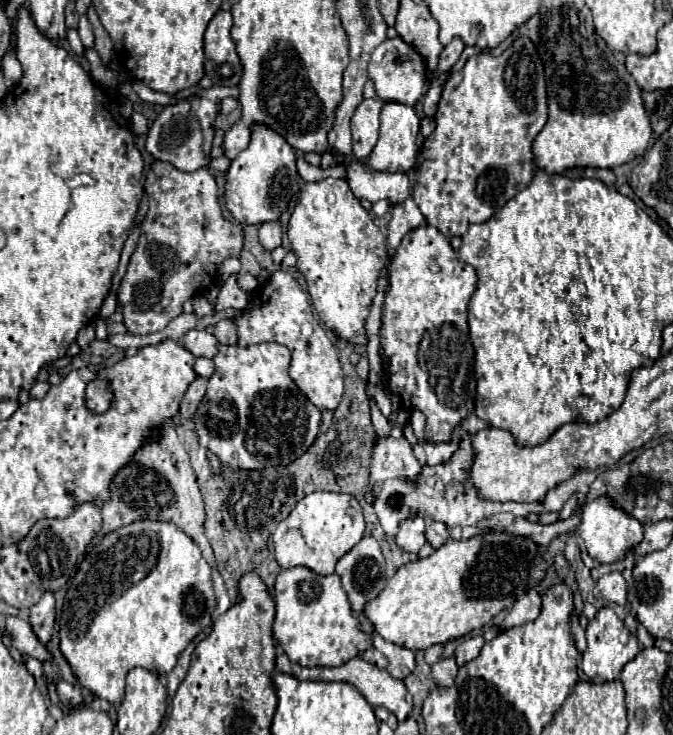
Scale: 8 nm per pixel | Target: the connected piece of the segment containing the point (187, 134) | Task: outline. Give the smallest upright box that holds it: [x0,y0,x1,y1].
[145,86,239,172]

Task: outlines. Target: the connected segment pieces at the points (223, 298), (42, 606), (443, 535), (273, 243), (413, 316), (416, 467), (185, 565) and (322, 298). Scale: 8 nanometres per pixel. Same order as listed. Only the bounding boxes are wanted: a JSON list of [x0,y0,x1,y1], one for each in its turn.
[[217,275,251,312],[29,590,55,644],[425,522,449,548],[259,222,281,250],[381,226,477,444],[370,438,421,497],[59,520,213,704],[287,178,387,344]]

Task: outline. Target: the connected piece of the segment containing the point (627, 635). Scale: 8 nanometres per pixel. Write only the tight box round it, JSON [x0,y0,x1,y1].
[581,606,639,682]

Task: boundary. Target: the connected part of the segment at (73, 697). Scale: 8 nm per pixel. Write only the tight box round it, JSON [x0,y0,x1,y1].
[57,680,83,706]

